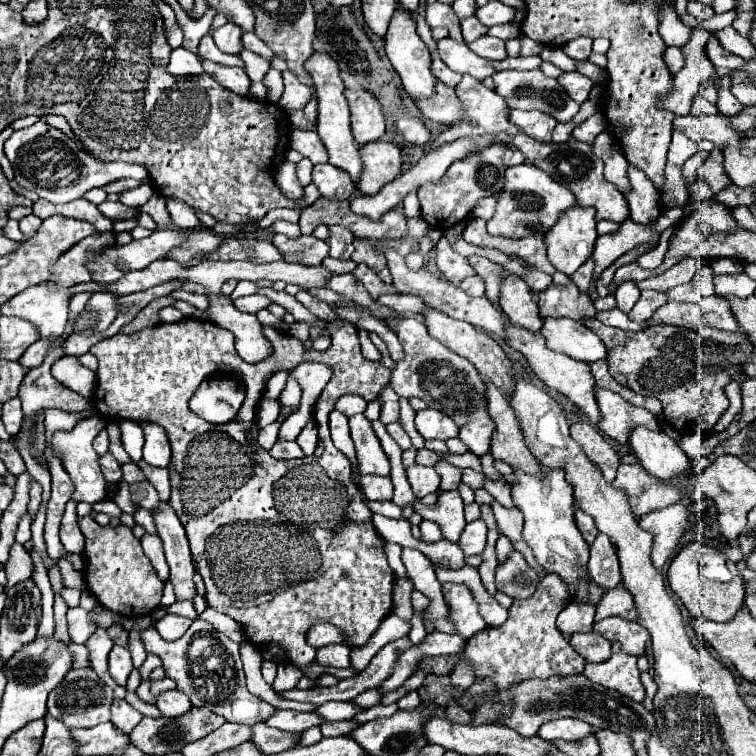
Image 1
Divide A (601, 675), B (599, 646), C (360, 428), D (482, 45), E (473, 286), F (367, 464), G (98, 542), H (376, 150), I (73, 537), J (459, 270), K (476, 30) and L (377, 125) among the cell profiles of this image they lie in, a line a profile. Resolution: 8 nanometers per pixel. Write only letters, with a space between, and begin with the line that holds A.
A
B
C F
D
E
G
H
I
J
K
L

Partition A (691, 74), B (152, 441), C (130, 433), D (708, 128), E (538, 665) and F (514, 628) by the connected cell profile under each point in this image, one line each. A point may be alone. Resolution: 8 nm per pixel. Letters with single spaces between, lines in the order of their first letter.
A
B
C
D
E F

